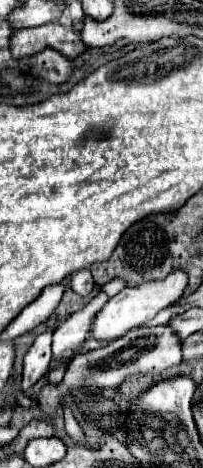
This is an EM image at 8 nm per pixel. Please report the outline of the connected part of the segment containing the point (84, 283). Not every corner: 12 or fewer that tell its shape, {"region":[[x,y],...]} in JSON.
{"region":[[89,270],[71,276],[71,290],[79,296],[91,294],[95,288]]}

